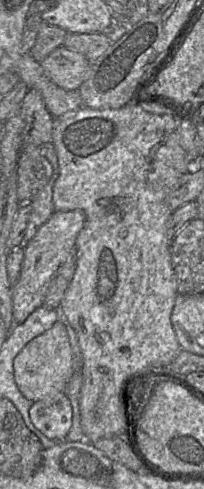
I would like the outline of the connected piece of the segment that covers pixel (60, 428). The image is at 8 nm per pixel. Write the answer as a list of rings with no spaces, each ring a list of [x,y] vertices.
[[[65,392],[33,403],[29,411],[34,426],[47,438],[63,441],[71,426],[73,409]]]

